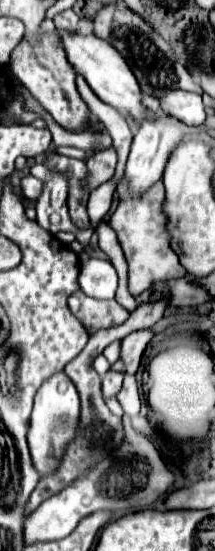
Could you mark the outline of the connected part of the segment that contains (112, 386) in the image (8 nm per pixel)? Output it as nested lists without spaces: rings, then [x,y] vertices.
[[[109,370],[109,372],[103,376],[103,382],[101,382],[103,398],[113,398],[113,396],[117,396],[117,392],[121,390],[121,384],[123,384],[123,374]]]

